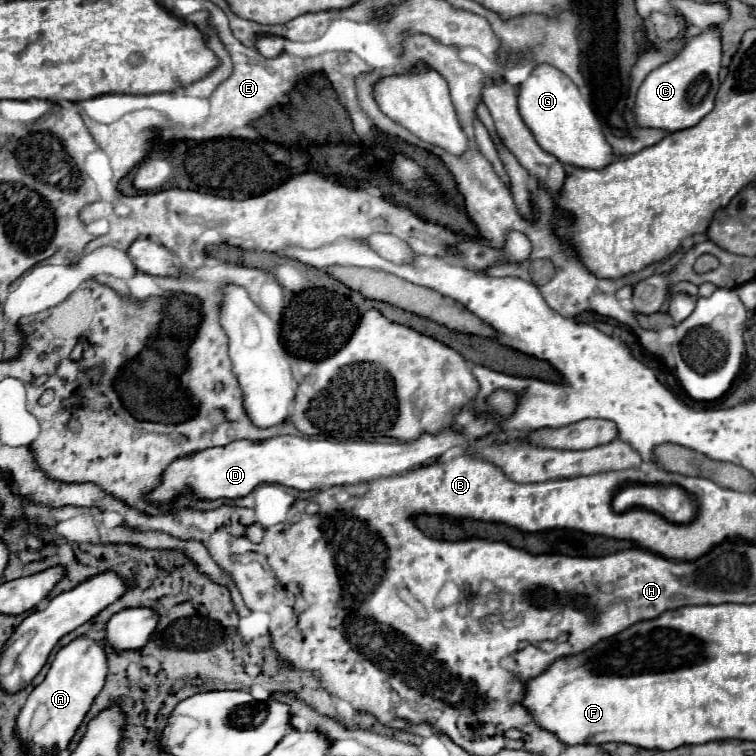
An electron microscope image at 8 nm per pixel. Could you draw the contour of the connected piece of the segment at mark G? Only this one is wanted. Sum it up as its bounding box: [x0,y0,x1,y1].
[517,64,613,168]

